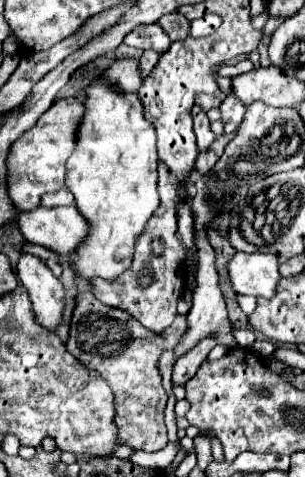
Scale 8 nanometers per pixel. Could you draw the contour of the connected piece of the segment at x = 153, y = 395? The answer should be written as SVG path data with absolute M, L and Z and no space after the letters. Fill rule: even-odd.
M89 291L77 293L75 301L77 303L75 303L71 325L69 325L67 349L85 367L95 369L109 383L114 395L115 423L121 431L121 443L143 451L163 449L167 445L167 429L163 423L167 391L161 385L159 357L163 351L175 349L181 343L187 331L185 315L177 315L175 323L163 333L147 331L147 337L139 339L137 345L131 345L129 335L121 341L107 341L103 335L103 321L111 321L111 319L105 319L105 315L129 315L129 313L103 305ZM87 319L91 319L91 325L87 325Z

